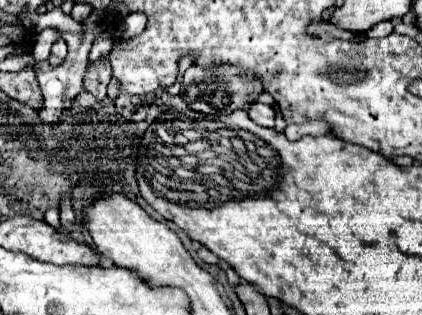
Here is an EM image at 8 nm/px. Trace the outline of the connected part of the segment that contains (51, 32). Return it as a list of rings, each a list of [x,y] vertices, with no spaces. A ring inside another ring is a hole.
[[[46,28],[44,32],[38,34],[36,42],[34,42],[34,50],[32,50],[32,56],[36,62],[44,62],[48,60],[50,56],[50,46],[60,38],[60,32],[54,30],[54,28]]]

